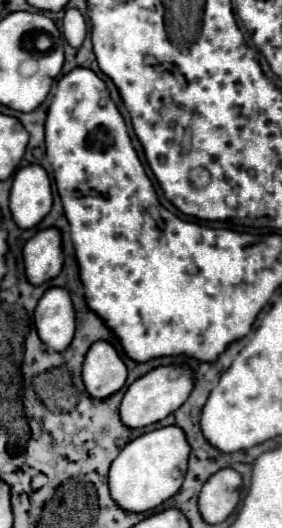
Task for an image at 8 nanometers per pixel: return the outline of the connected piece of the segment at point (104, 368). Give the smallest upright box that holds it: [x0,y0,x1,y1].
[82,341,126,399]

